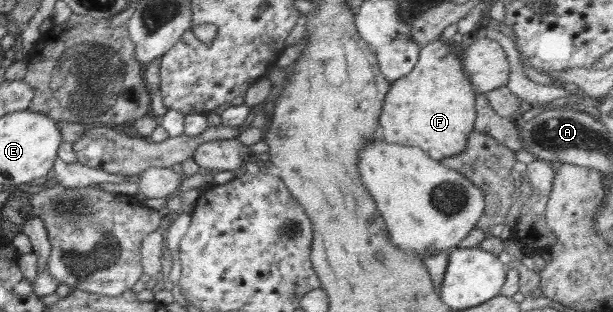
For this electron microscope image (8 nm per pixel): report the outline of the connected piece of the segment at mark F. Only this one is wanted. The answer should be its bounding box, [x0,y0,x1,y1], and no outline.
[379,39,476,160]

